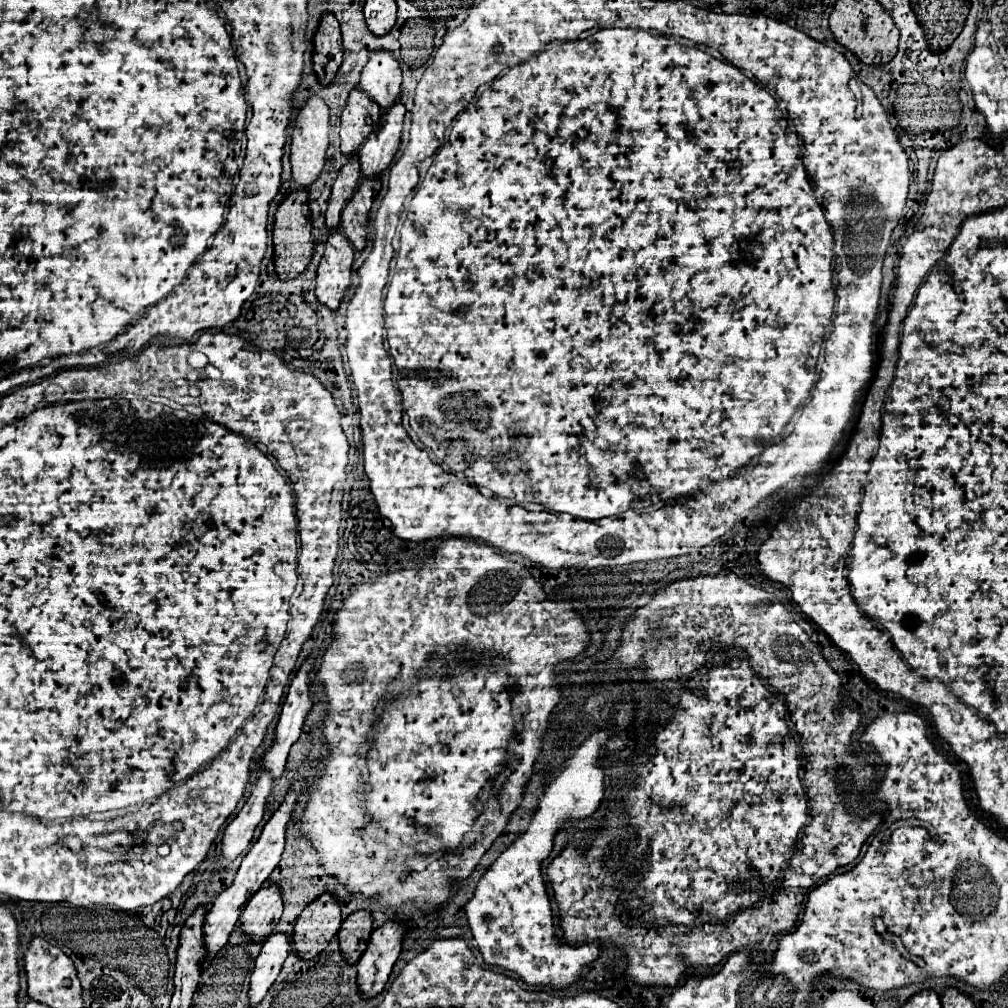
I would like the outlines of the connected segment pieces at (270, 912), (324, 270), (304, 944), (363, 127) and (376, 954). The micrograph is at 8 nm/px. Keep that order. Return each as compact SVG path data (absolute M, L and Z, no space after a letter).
M276 885L262 887L244 907L238 923L250 943L264 943L282 915L282 897Z
M342 231L330 233L330 239L326 243L326 253L318 267L314 293L318 301L332 311L340 307L340 301L344 299L346 291L352 285L352 261L354 261L354 249L350 247Z
M328 893L320 895L296 917L292 933L294 951L302 959L314 959L326 949L340 925L340 903Z
M352 89L348 105L340 119L340 143L344 155L350 157L358 153L364 139L368 139L368 135L380 121L380 115L380 107L366 93L362 93L360 89Z
M388 921L380 929L372 931L368 949L356 963L358 969L358 991L362 999L372 999L382 993L390 971L400 955L402 937L406 933L406 925Z

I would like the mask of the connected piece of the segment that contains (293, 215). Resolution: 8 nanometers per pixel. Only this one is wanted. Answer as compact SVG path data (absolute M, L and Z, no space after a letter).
M292 191L280 203L274 221L274 267L280 279L294 279L306 271L310 259L314 257L314 237L312 237L312 217L308 207L308 191Z

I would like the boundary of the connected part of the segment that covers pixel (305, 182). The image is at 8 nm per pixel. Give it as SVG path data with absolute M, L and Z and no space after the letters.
M310 97L306 105L298 111L296 125L292 131L292 147L290 147L290 163L292 163L292 177L296 185L310 187L326 163L326 149L328 149L328 133L330 133L330 111L326 103L318 97Z

